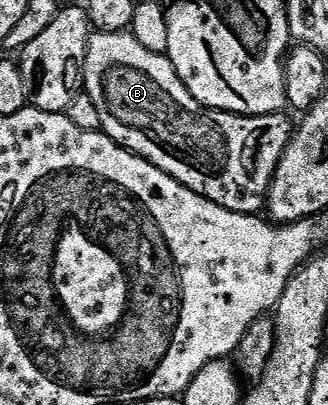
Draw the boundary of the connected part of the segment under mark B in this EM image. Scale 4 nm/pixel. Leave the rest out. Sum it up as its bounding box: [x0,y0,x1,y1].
[82,30,293,215]

